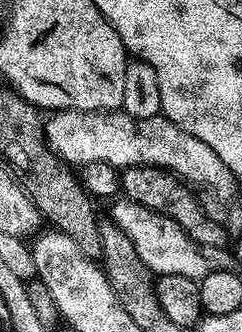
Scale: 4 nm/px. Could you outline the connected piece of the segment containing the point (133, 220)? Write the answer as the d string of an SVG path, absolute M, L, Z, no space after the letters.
M124 196L118 197L110 206L113 206L109 210L110 216L113 217L110 218L112 225L119 227L127 236L127 240L131 240L135 252L139 252L139 260L143 260L143 264L147 264L147 268L152 270L154 275L174 274L199 280L214 270L215 262L209 255L212 253L206 252L196 242L191 241L183 232L183 228L175 224L175 220L151 208L143 208L141 204L135 204Z

